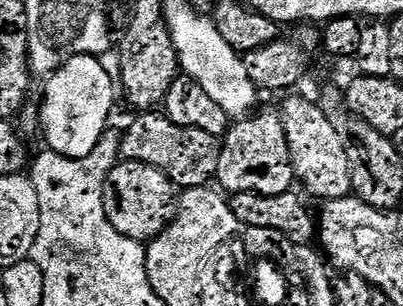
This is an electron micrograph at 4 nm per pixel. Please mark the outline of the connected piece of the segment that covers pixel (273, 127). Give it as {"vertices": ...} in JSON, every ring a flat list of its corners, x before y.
{"vertices":[[275,110,258,112,232,123,226,136,222,137,214,179,219,180,227,194,254,192,261,196,273,196,292,191,291,183,296,183,280,113]]}

